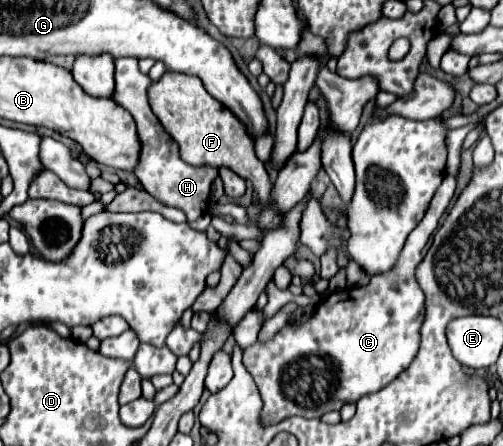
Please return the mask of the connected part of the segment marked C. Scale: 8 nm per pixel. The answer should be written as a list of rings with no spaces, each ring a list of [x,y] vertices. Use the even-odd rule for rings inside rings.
[[[445,176],[443,184],[439,186],[439,192],[435,192],[431,200],[427,216],[423,216],[419,226],[411,232],[397,258],[397,264],[389,272],[375,274],[371,282],[363,288],[345,288],[329,294],[317,304],[311,322],[303,326],[285,326],[267,344],[255,342],[243,352],[243,364],[253,376],[265,404],[263,406],[265,424],[281,422],[287,416],[321,418],[325,412],[341,410],[345,404],[357,402],[361,396],[377,392],[379,388],[387,386],[407,368],[407,364],[413,362],[415,354],[419,352],[419,344],[421,344],[419,330],[425,320],[425,292],[421,290],[415,278],[415,270],[423,260],[421,250],[427,244],[429,236],[435,232],[439,218],[449,206],[453,194],[455,194],[455,178]]]

